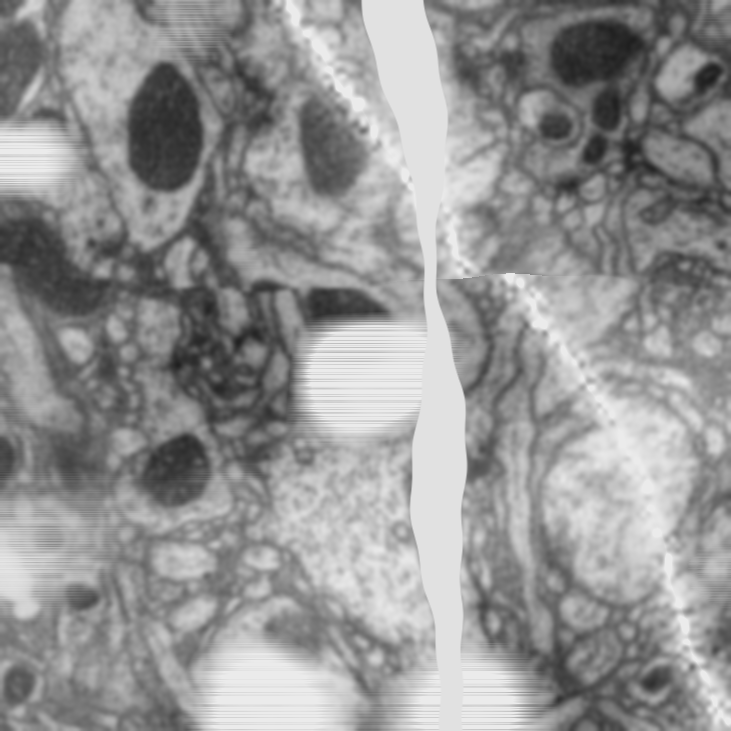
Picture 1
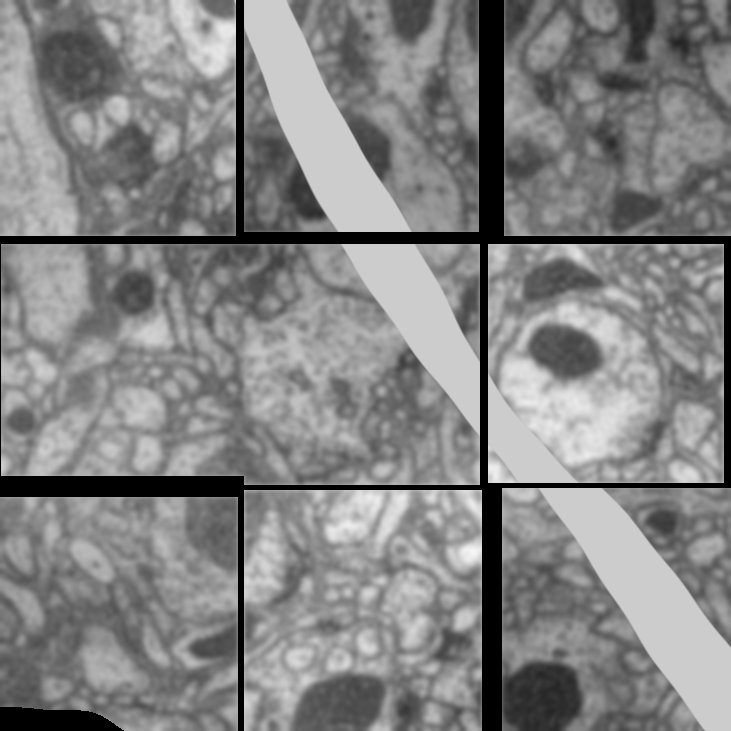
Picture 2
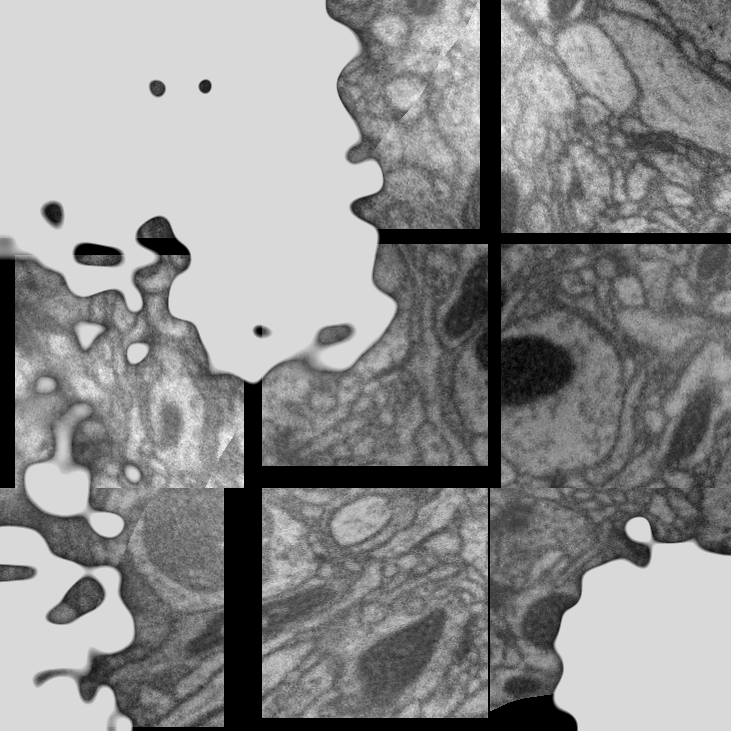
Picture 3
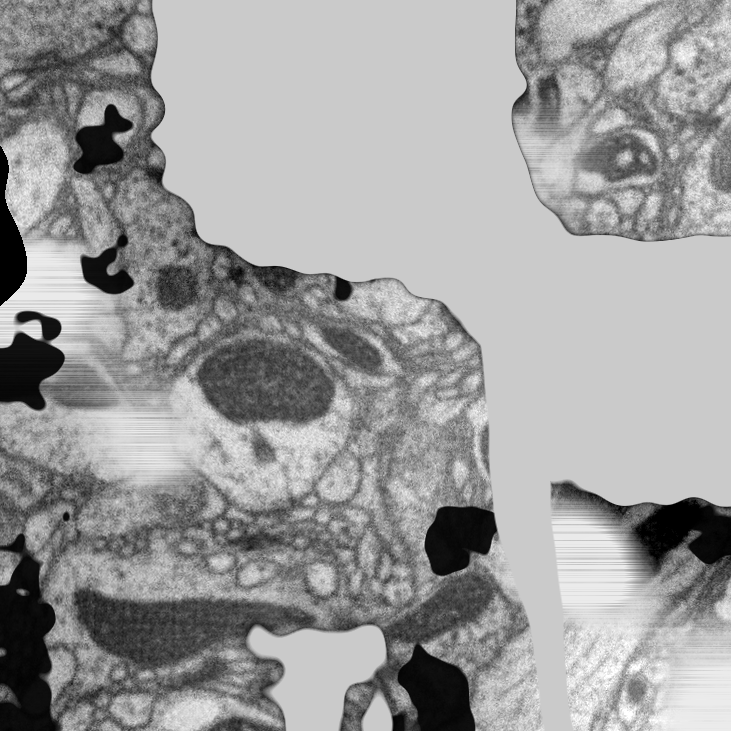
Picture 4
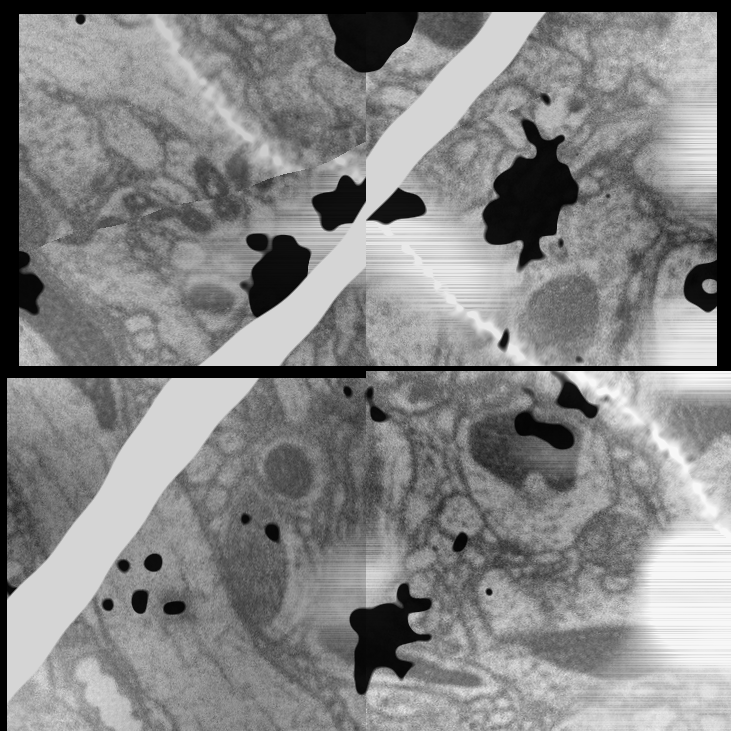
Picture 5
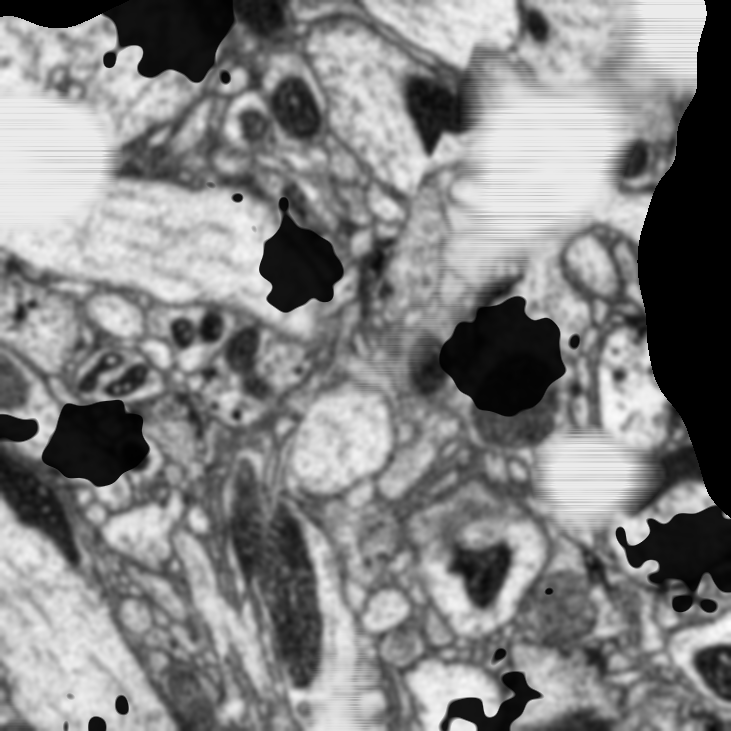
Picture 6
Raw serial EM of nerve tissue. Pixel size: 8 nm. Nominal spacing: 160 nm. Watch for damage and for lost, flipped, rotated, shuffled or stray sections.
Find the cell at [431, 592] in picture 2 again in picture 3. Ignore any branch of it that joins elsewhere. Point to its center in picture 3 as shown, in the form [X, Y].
[440, 546]

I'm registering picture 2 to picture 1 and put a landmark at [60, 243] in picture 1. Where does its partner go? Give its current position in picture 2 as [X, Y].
[112, 46]

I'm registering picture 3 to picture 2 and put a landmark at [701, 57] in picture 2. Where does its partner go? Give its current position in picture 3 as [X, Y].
[540, 23]

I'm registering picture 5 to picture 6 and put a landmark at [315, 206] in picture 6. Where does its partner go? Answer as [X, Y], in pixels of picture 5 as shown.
[310, 90]

